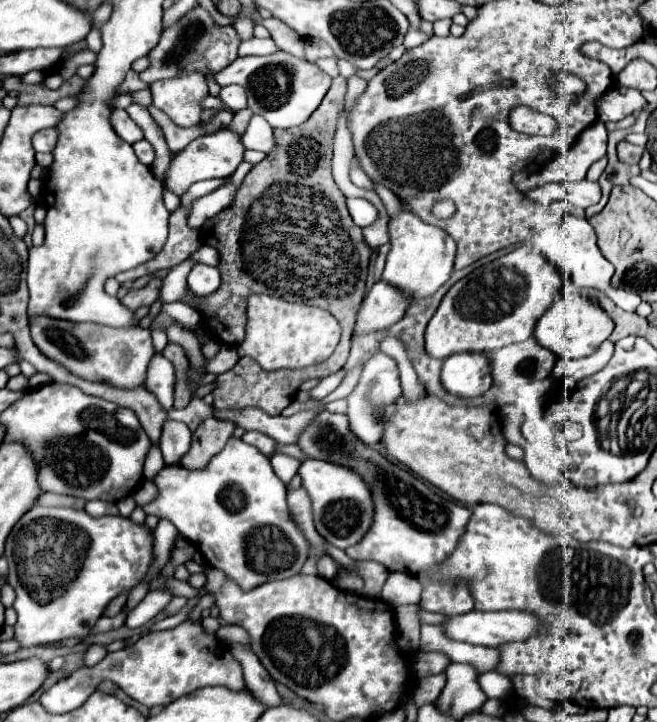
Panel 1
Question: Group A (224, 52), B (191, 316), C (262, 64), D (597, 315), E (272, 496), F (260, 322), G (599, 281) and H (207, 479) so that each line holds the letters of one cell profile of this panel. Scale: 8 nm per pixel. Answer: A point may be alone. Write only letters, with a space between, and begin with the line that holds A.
A
B
C
D
E H
F
G

